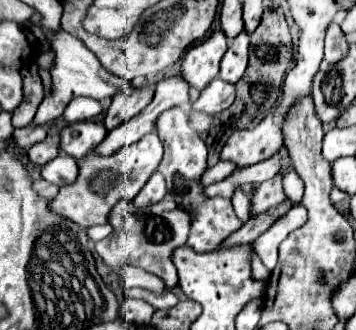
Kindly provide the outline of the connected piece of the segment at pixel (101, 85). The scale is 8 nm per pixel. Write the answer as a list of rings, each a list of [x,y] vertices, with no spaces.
[[[62,30],[52,34],[50,36],[50,46],[56,52],[56,64],[50,70],[50,74],[52,74],[52,94],[42,100],[38,112],[32,120],[34,126],[46,126],[52,120],[60,118],[64,108],[70,104],[70,100],[74,100],[78,96],[88,96],[88,98],[96,98],[100,102],[108,102],[108,98],[112,98],[116,92],[134,88],[124,78],[118,78],[116,74],[110,74],[108,70],[104,70],[100,60],[92,52],[88,52],[86,46],[78,38],[74,38],[72,34],[62,32]]]

